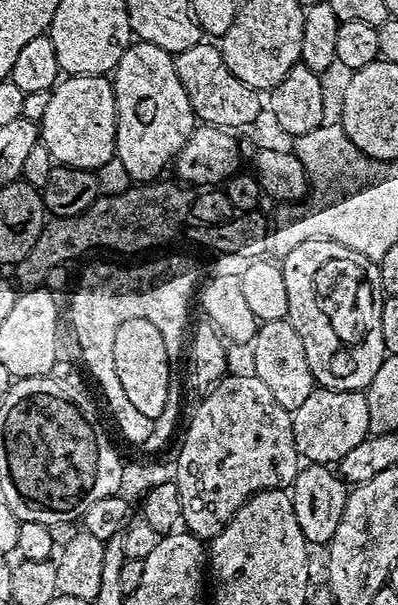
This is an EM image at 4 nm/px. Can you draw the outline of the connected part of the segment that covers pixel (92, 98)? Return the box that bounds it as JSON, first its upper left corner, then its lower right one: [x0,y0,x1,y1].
[38,75,116,170]

